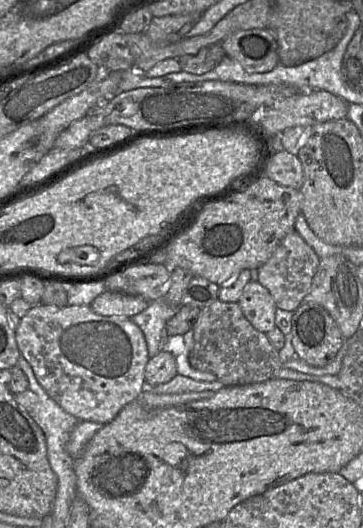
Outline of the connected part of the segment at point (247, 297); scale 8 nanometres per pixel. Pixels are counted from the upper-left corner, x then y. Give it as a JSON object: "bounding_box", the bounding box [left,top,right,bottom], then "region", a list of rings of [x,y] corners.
{"bounding_box":[238,281,276,334],"region":[[[250,281],[245,286],[238,304],[256,330],[267,334],[276,327],[276,304],[270,292],[259,282]]]}

